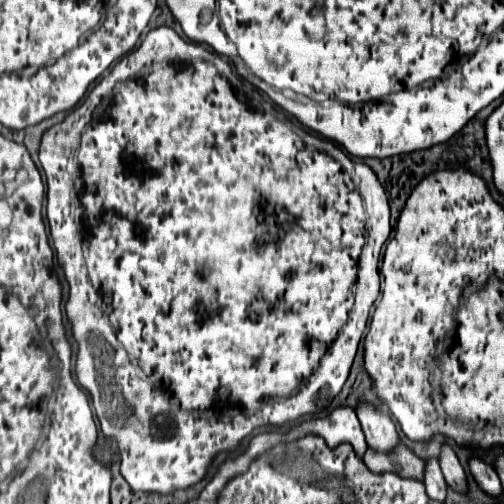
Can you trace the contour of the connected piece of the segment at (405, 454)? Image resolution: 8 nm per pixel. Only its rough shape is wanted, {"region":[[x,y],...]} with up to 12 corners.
{"region":[[404,444],[392,452],[368,446],[364,464],[376,474],[424,478],[424,460]]}

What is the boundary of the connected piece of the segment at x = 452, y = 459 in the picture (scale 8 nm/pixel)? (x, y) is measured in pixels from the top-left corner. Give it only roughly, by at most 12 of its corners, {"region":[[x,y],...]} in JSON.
{"region":[[450,446],[438,462],[448,486],[464,492],[466,474]]}

